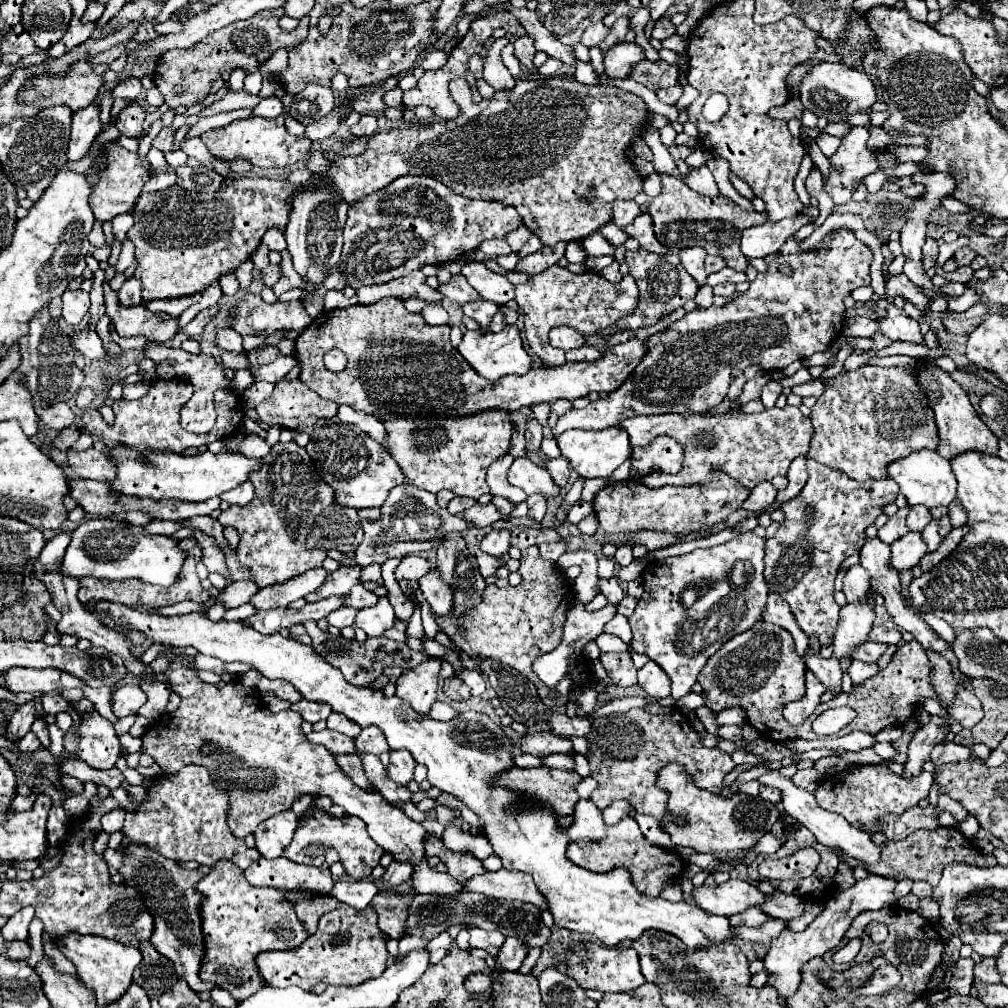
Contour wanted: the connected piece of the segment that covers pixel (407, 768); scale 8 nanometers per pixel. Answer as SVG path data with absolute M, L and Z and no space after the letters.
M395 750L391 752L391 762L387 766L387 776L399 784L399 786L407 786L413 780L413 768L415 768L415 760L407 750Z

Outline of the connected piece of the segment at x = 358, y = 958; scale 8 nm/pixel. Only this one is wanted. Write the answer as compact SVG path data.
M339 904L337 910L321 916L317 932L301 946L285 952L263 952L257 956L257 966L265 982L277 988L299 986L311 990L319 982L331 986L359 986L383 974L389 956L387 940L389 936L379 930L377 912L371 906L357 912L347 904Z

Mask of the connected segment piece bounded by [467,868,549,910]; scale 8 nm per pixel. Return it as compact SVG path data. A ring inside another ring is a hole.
M497 870L487 872L483 876L475 876L467 882L469 892L481 892L491 898L503 898L503 900L521 900L521 902L533 902L539 910L549 910L545 896L537 890L533 878L527 874L515 872L515 870Z

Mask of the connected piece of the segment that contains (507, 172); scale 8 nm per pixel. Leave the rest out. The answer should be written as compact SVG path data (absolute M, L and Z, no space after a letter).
M555 76L555 78L543 78L543 80L517 80L513 90L499 90L491 100L481 100L479 104L471 102L471 90L465 90L465 80L453 80L449 84L451 96L459 102L461 112L457 118L447 120L447 122L429 122L427 126L401 126L401 128L389 128L373 134L369 138L367 148L359 156L347 156L339 158L333 162L333 182L337 182L337 190L341 190L341 198L349 202L349 206L355 206L361 198L389 186L395 178L403 174L427 174L431 178L437 178L443 182L447 188L451 188L455 194L461 194L465 198L475 198L475 200L491 200L491 202L505 202L517 208L519 216L523 218L523 224L537 234L545 246L555 246L557 242L571 242L571 240L583 240L591 232L599 230L603 224L611 222L613 212L611 204L615 200L633 200L639 192L643 192L643 176L633 168L633 160L627 156L627 150L633 144L635 136L641 136L641 128L649 124L649 108L645 106L643 98L631 92L625 92L615 86L587 86L575 80L575 76Z

